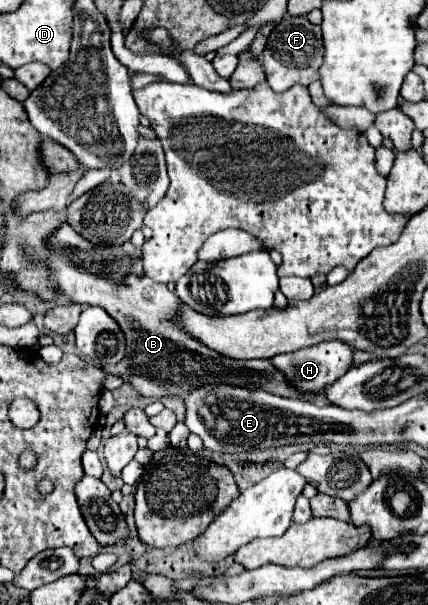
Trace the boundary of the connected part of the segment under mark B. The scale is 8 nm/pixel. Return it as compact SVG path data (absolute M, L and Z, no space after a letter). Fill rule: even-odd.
M63 224L49 240L49 272L51 280L59 284L59 290L67 300L77 304L101 306L117 320L125 338L127 354L111 368L111 374L121 374L139 394L161 398L161 396L185 396L189 388L197 384L237 384L245 388L261 388L279 396L297 396L305 400L325 400L325 394L301 394L291 388L281 372L271 366L269 360L229 360L211 348L203 348L197 340L189 340L181 328L173 328L165 320L165 312L173 312L177 296L161 282L155 282L143 272L143 252L127 240L121 246L97 246L79 236L69 224Z

